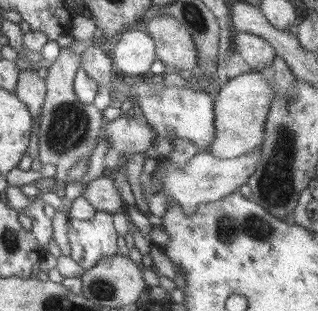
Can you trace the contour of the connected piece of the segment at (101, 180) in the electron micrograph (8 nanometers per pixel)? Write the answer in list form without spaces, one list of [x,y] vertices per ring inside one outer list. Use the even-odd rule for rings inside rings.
[[[100,176],[88,182],[81,195],[90,202],[95,211],[114,214],[122,213],[125,208],[125,203],[114,184],[113,177]]]

